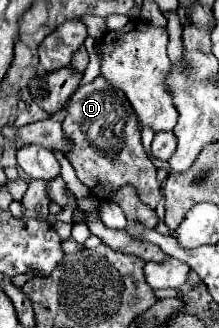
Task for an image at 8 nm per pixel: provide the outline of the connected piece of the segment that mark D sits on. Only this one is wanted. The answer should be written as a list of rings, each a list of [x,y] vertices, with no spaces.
[[[95,78],[93,82],[75,90],[71,100],[67,102],[67,118],[63,120],[65,134],[73,140],[71,154],[67,160],[77,172],[77,178],[91,190],[103,190],[103,194],[111,194],[123,186],[133,186],[139,200],[155,210],[161,200],[161,184],[157,182],[157,168],[147,158],[141,132],[137,126],[135,112],[125,100],[123,92],[115,92],[103,78]]]

